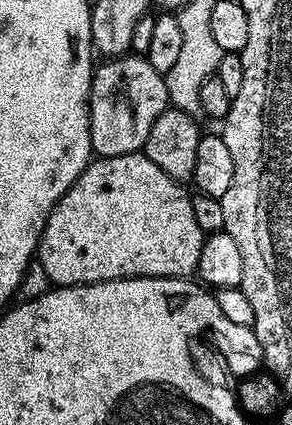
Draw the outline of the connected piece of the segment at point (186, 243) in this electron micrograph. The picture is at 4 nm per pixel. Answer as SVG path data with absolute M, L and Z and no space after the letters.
M146 153L96 157L61 196L43 229L44 239L64 238L76 246L68 250L63 246L52 248L49 270L54 275L54 285L88 286L91 282L118 282L120 278L187 278L194 275L202 260L205 231L195 215L192 195L187 195L179 186L182 185L149 160Z

